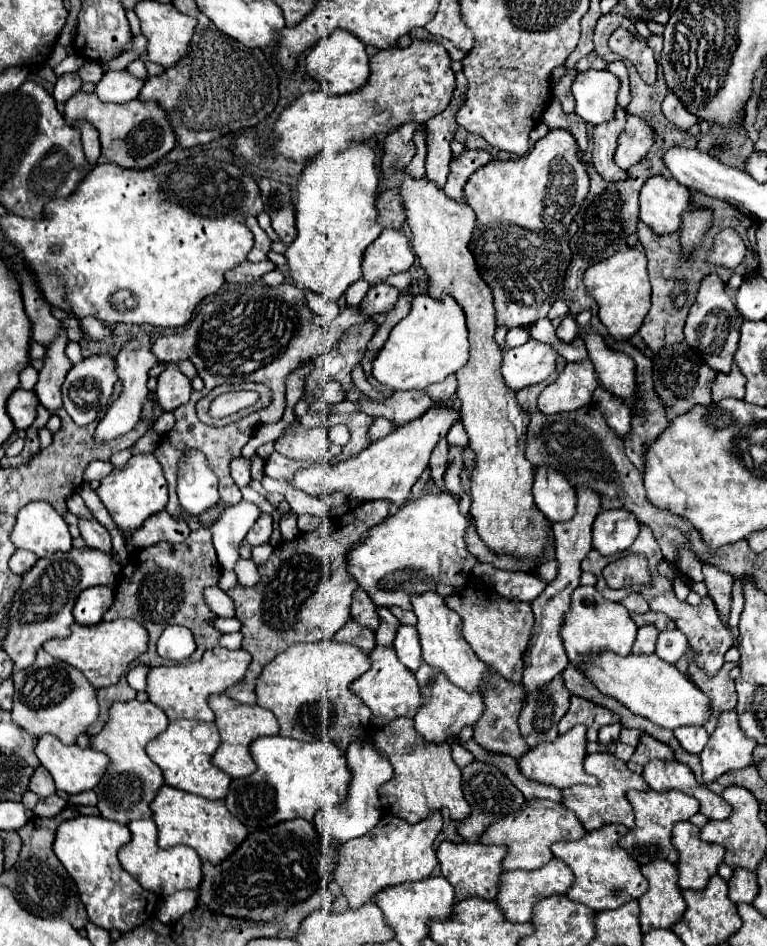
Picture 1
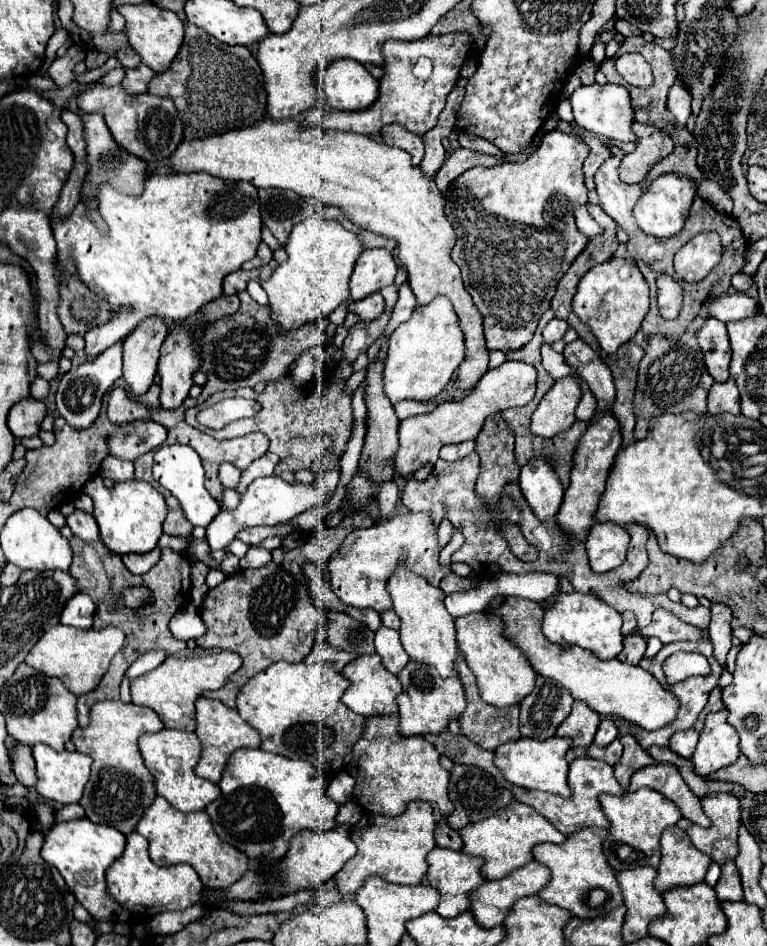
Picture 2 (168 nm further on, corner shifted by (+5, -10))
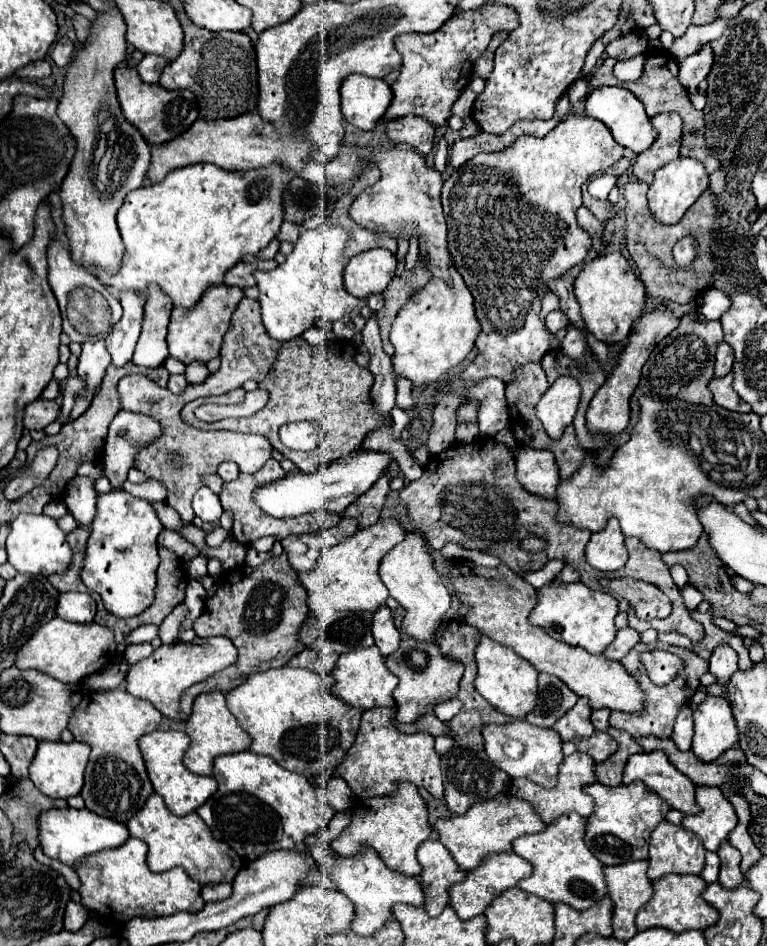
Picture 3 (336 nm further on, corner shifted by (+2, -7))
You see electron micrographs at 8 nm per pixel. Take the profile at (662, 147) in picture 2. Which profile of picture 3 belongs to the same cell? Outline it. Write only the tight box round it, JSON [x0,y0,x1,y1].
[632,114,682,184]

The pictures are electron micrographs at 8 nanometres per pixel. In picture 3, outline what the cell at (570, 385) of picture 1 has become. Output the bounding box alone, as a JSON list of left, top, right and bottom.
[538,376,580,440]

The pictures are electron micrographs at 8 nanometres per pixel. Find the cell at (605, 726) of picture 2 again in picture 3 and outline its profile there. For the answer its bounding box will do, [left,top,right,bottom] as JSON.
[592,708,610,732]

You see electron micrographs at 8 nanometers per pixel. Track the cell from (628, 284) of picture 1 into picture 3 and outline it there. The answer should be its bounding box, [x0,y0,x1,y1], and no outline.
[574,252,646,344]

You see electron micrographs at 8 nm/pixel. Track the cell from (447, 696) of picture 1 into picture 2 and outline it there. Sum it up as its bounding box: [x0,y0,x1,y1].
[397,659,467,737]

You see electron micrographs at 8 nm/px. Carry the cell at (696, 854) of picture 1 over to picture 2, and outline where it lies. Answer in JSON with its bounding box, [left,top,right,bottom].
[653,825,709,893]

